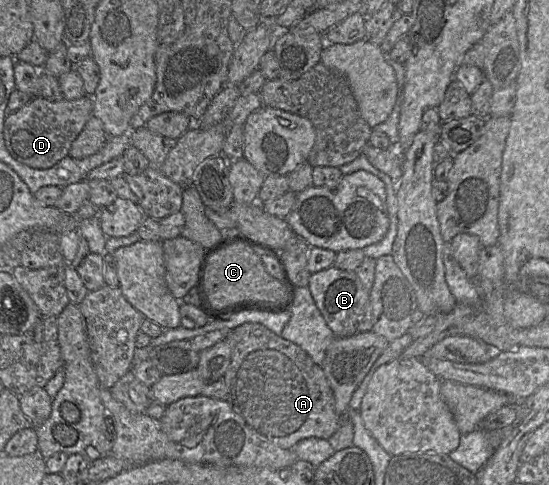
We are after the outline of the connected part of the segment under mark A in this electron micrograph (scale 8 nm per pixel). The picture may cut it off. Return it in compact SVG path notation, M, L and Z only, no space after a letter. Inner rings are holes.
M259 323L242 324L235 329L226 332L224 338L228 340L228 343L231 347L231 360L221 380L225 383L230 392L230 406L232 407L233 411L245 421L249 428L283 449L291 449L300 440L306 438L315 437L328 440L330 437L332 437L332 435L341 425L341 416L336 413L332 389L330 388L322 367L317 365L302 348L282 338L281 336L276 335L267 327Z

